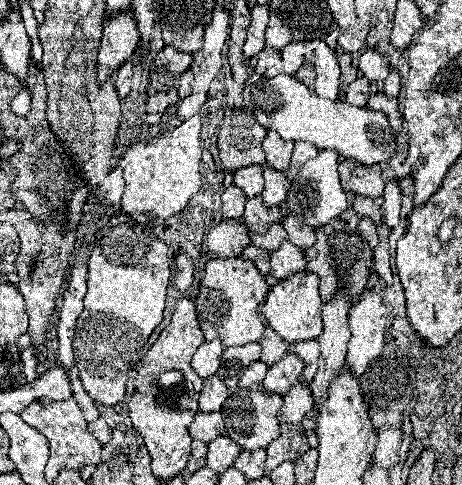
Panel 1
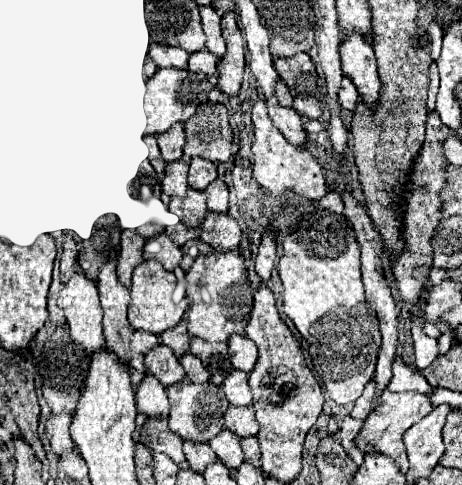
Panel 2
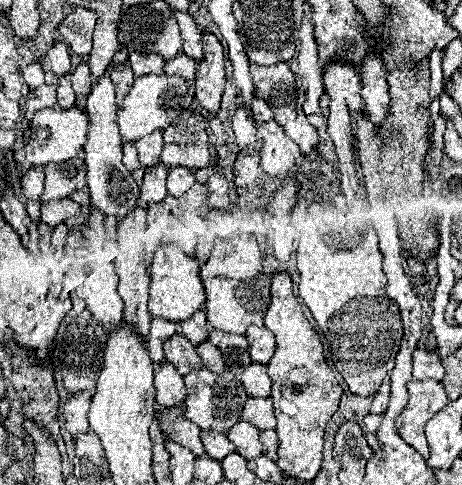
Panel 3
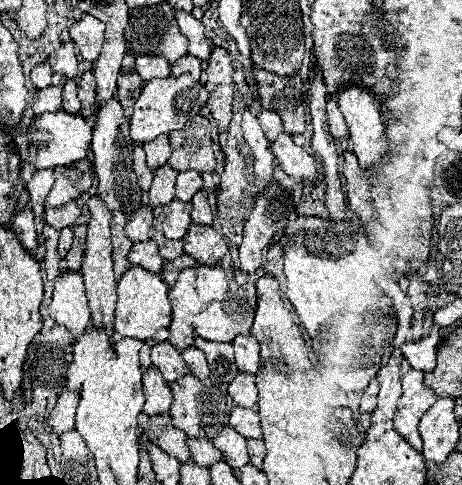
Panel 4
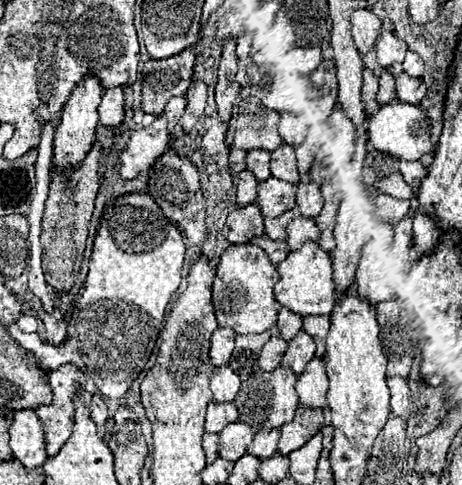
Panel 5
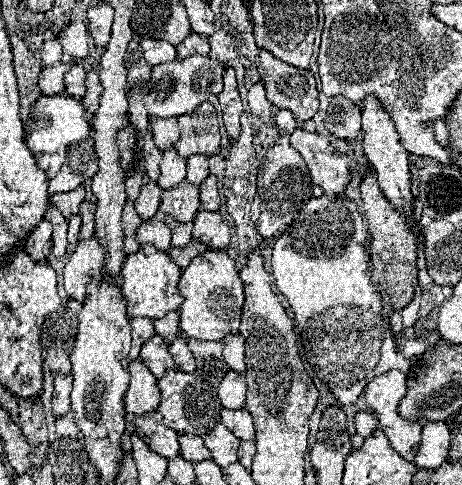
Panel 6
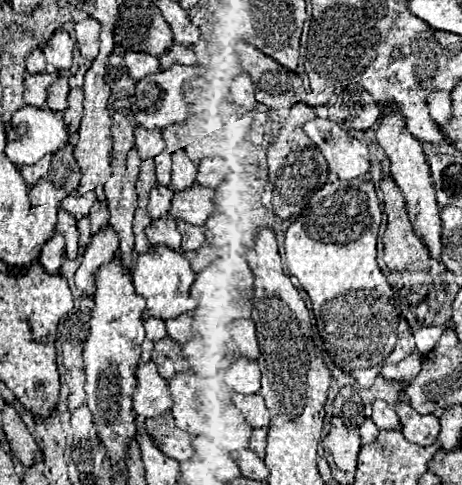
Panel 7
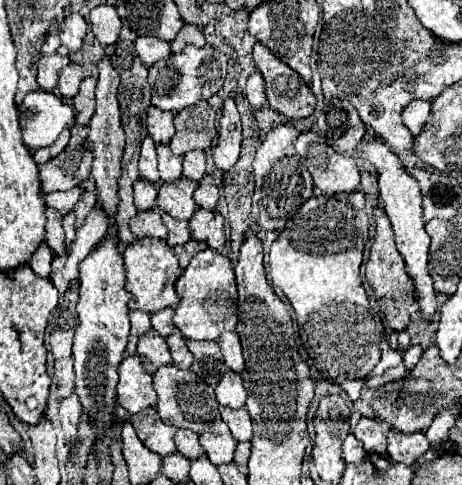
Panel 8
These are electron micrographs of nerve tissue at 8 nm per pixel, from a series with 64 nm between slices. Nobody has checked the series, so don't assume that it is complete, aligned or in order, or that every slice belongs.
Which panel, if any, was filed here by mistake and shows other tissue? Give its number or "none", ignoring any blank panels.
none

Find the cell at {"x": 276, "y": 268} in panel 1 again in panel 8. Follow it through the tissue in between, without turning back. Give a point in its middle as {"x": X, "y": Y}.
{"x": 147, "y": 225}

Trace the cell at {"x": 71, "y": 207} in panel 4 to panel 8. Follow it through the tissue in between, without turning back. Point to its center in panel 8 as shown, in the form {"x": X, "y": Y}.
{"x": 64, "y": 202}

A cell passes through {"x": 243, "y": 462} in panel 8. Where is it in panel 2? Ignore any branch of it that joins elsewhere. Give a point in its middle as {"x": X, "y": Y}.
{"x": 252, "y": 455}

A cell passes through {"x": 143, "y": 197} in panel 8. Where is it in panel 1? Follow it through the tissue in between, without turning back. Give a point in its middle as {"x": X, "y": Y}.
{"x": 301, "y": 236}

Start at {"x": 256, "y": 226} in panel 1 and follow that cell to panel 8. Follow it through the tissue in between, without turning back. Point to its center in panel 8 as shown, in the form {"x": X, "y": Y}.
{"x": 177, "y": 199}

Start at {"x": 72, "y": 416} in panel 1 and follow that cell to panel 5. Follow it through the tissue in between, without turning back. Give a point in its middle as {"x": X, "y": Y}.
{"x": 57, "y": 418}

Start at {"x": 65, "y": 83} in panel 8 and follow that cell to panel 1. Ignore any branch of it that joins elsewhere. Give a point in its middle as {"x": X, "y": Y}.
{"x": 356, "y": 94}

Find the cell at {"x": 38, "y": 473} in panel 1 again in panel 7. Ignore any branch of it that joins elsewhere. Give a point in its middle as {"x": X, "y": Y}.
{"x": 453, "y": 419}

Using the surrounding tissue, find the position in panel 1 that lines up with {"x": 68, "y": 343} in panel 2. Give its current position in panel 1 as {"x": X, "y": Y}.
{"x": 383, "y": 349}

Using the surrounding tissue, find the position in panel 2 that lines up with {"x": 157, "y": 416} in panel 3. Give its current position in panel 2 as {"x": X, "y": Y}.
{"x": 137, "y": 424}

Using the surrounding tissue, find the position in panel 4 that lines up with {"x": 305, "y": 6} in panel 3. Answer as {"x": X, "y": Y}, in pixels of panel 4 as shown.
{"x": 313, "y": 12}

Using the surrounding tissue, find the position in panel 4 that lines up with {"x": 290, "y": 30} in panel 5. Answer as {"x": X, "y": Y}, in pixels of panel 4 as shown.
{"x": 161, "y": 37}

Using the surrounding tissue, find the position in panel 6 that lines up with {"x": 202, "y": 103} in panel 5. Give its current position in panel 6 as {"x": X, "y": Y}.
{"x": 255, "y": 109}

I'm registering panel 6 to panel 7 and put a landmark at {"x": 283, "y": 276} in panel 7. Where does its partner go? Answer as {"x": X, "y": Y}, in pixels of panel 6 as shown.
{"x": 269, "y": 290}

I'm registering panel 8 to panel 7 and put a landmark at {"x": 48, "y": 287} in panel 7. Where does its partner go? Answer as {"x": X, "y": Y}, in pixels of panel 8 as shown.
{"x": 36, "y": 283}

